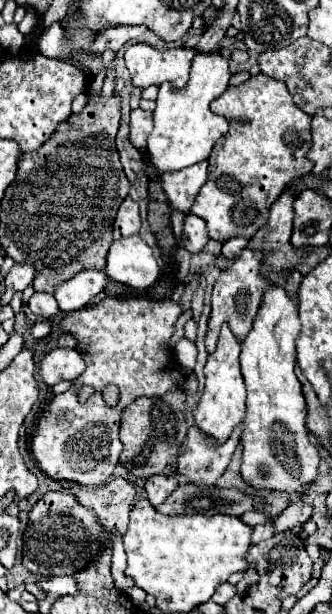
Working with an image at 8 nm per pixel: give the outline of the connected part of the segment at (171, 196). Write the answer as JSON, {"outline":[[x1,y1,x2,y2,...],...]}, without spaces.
{"outline":[[198,162,180,172,170,172,162,176,162,188,168,196,168,204,172,210,188,214,198,190,208,178,208,162]]}

